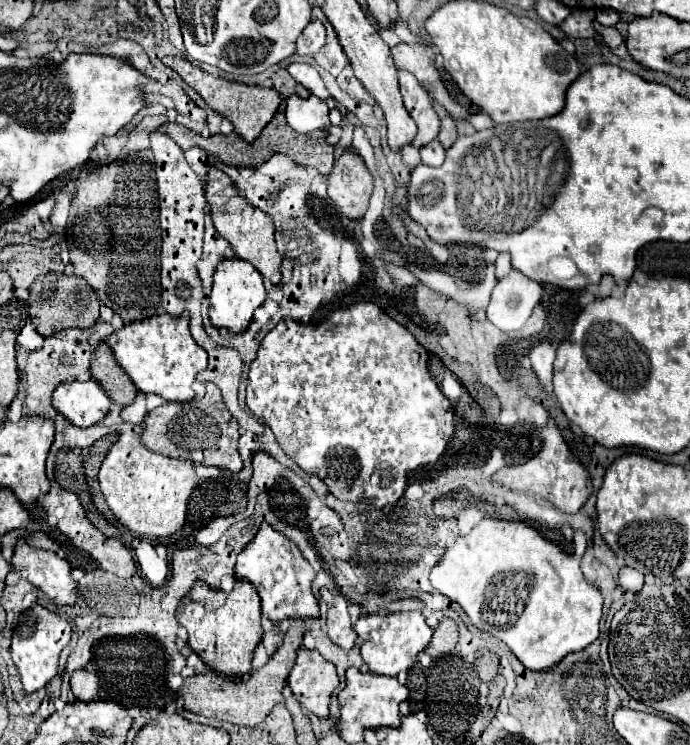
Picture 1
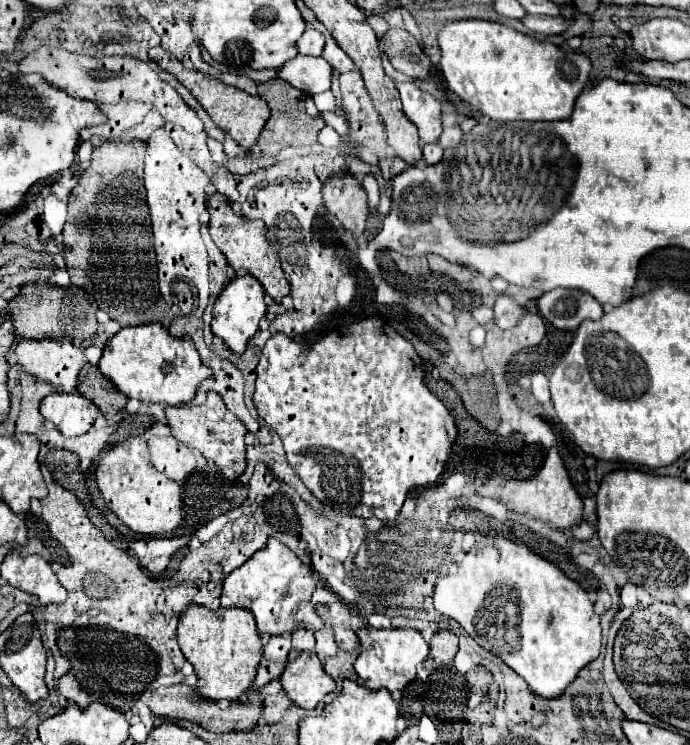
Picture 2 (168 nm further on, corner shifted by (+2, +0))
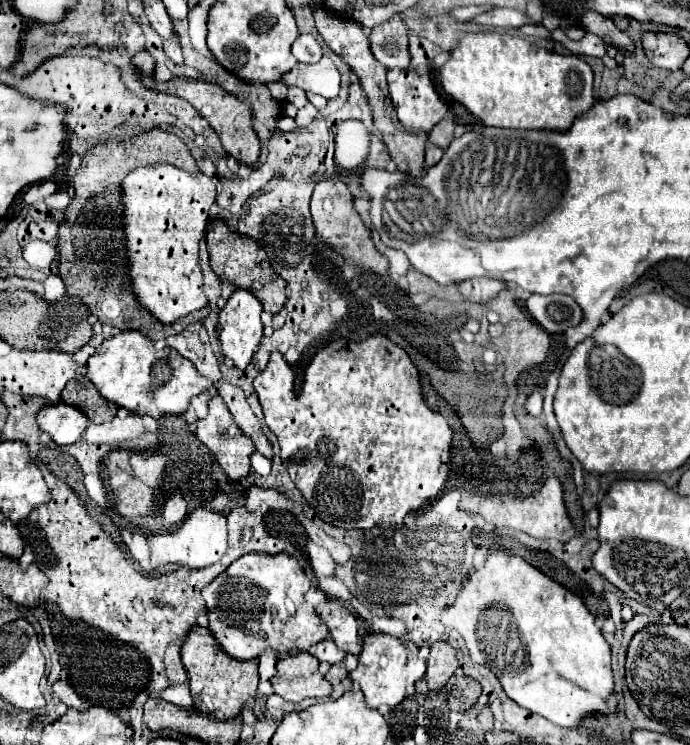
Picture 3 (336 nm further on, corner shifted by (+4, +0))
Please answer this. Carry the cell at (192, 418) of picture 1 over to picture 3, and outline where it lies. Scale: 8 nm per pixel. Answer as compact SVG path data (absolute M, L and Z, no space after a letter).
M218 394L212 396L212 400L208 402L208 416L196 422L194 436L210 450L210 454L216 458L216 462L222 466L222 470L232 480L240 480L240 478L248 476L250 456L254 452L254 442L240 430L240 426L236 426L236 422L232 422L232 416L228 414L228 408L224 406L224 400Z

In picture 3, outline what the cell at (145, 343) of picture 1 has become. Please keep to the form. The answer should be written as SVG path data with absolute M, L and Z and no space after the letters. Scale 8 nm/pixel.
M136 330L120 332L104 340L96 348L96 356L88 360L86 368L86 376L106 400L128 408L130 412L148 414L156 420L166 414L186 412L190 398L212 386L212 382L208 382L188 358L176 354L172 348L156 348L150 338L136 334Z

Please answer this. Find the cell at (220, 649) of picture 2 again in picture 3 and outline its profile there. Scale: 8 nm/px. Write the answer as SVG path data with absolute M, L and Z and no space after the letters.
M192 626L184 644L182 644L182 662L188 670L188 682L192 696L204 704L204 712L214 714L218 720L236 718L242 712L242 706L256 696L258 690L258 660L236 662L228 658L212 632L206 626Z

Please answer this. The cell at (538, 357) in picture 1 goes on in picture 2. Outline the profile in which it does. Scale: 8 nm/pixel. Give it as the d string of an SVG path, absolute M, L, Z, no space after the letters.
M542 372L532 374L532 394L540 404L550 402L550 390L548 390L548 378Z

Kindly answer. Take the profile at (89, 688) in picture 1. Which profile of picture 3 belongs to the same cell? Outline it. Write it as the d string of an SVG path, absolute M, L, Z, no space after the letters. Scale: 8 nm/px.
M58 680L54 686L52 686L54 694L68 706L68 708L76 708L76 710L86 710L90 704L80 700L80 696L74 692L72 684L66 682L66 680Z

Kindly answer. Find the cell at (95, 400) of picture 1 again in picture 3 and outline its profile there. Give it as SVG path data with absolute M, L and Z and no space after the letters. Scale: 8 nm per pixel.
M66 402L42 406L42 410L36 416L36 422L60 446L74 444L88 426L86 414L80 408Z

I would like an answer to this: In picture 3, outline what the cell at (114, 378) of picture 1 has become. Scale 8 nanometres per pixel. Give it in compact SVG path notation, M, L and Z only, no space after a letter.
M78 376L68 386L62 390L62 402L78 406L92 422L108 422L116 416L116 404L108 402L106 398L100 396L96 386L88 382L86 376Z

